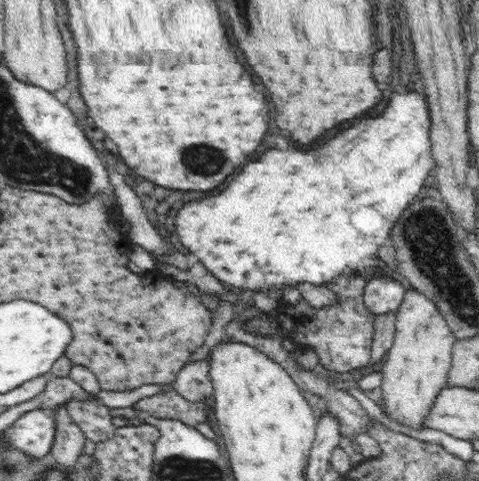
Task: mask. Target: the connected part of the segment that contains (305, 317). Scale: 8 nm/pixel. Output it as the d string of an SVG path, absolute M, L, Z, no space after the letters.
M364 276L340 282L338 300L326 307L314 307L302 298L296 304L280 301L276 311L252 316L242 324L244 333L262 338L280 338L293 341L297 348L312 350L318 356L320 366L328 370L330 376L337 377L354 368L369 368L372 364L372 336L375 332L375 315L364 304L364 288L369 284Z

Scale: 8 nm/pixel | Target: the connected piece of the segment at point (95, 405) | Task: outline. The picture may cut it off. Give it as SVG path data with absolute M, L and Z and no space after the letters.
M74 400L57 408L68 409L69 416L72 417L72 420L84 431L84 436L86 436L88 441L98 443L108 440L114 436L115 430L117 429L112 423L113 417L110 415L109 408L98 401L78 402Z

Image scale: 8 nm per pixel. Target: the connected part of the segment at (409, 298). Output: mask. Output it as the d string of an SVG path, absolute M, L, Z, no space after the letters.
M414 288L406 290L404 299L394 313L395 337L382 366L382 392L386 412L408 426L420 428L428 410L445 387L450 387L448 374L452 368L452 350L457 339L447 326L436 303Z

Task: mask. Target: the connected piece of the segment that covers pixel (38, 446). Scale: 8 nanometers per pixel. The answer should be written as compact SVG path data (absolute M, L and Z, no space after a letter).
M44 409L22 413L6 430L7 446L21 450L28 458L50 455L55 435L55 419Z

